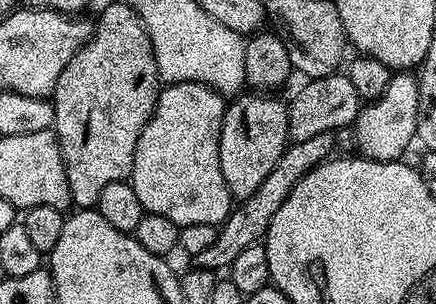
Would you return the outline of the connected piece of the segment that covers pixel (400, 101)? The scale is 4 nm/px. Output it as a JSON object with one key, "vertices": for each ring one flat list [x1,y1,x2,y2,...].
{"vertices":[[412,73,393,74,386,89,375,101,368,101,356,114,354,132,356,147,361,156,374,161,397,161,416,139,418,109,420,108,420,80]]}

